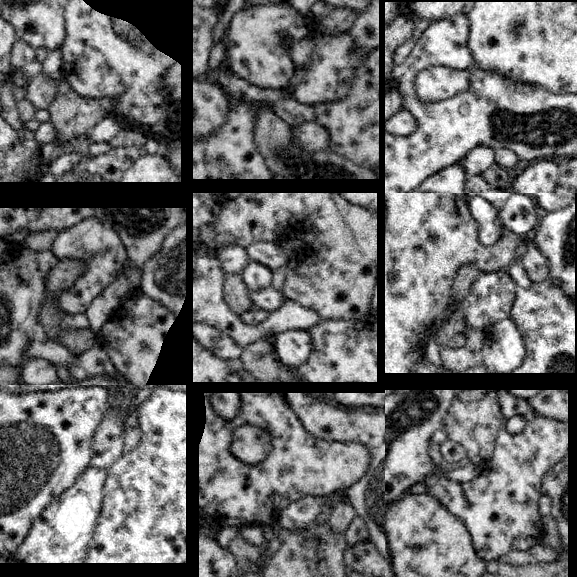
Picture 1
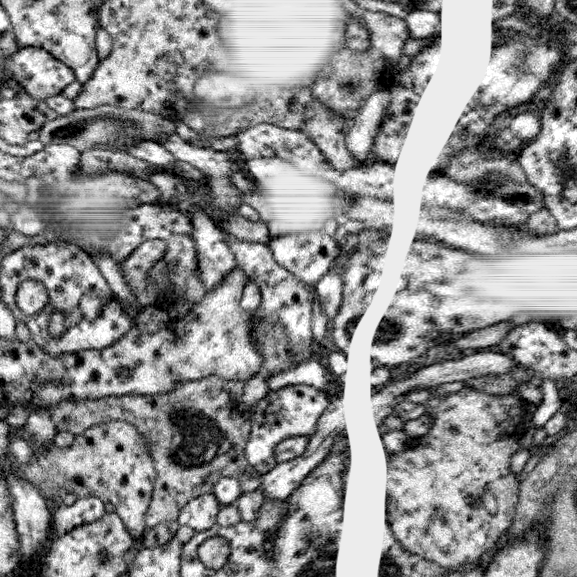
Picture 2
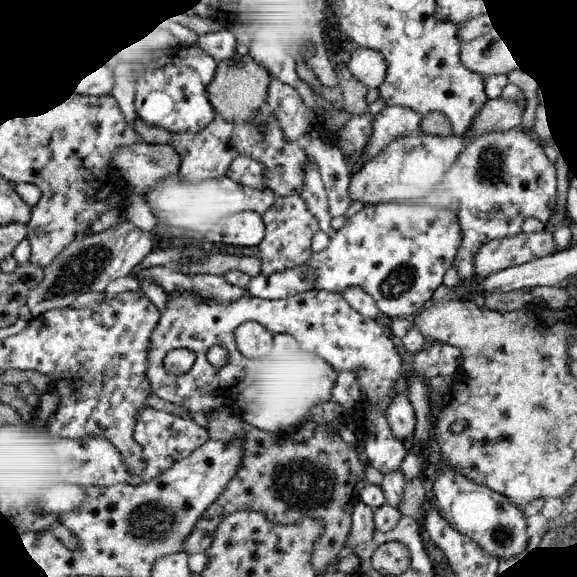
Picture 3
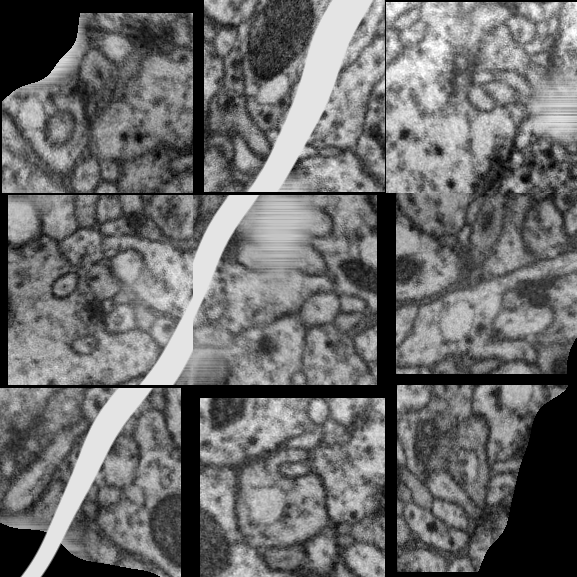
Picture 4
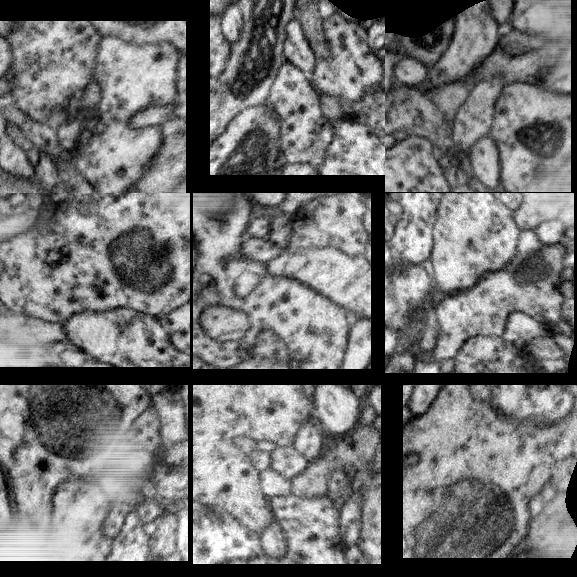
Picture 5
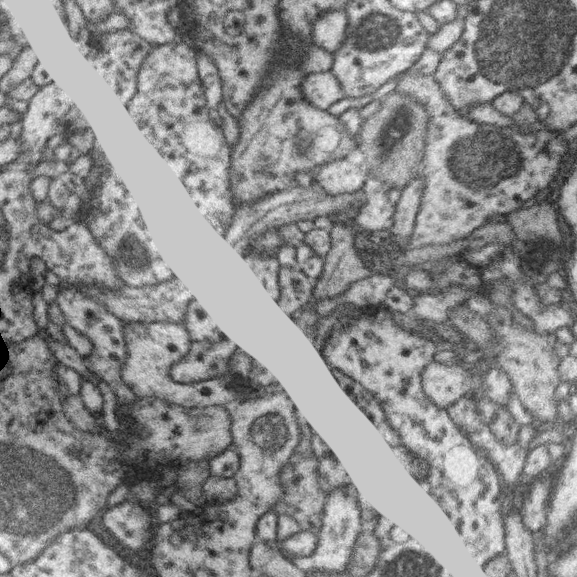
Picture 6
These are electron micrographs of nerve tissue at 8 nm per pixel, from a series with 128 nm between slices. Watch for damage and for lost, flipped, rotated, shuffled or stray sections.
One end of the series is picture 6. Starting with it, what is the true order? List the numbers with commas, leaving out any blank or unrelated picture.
6, 2, 3, 4, 1, 5

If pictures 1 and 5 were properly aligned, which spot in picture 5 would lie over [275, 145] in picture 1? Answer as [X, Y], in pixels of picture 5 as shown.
[253, 72]

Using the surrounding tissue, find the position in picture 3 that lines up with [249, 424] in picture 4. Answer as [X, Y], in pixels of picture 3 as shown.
[393, 244]

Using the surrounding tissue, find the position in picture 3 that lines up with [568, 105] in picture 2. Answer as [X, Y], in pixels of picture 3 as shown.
[386, 27]

